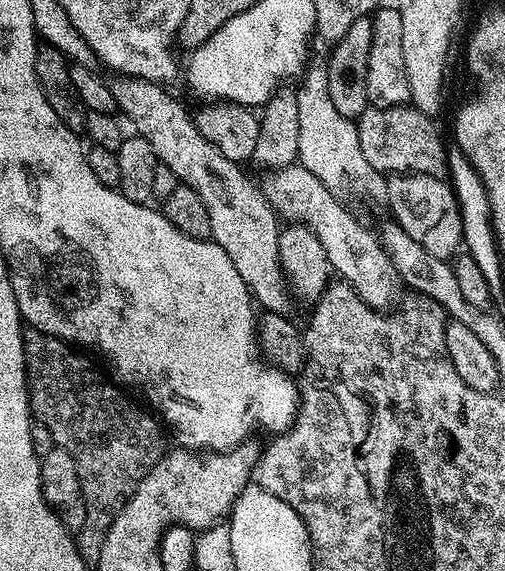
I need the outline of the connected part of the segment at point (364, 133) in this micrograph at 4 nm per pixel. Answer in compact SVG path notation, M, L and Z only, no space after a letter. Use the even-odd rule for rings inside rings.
M396 104L394 108L368 107L362 116L355 121L359 146L363 150L363 158L373 168L374 173L381 174L404 174L414 172L415 174L427 174L428 176L444 177L448 173L448 158L446 156L446 141L441 141L441 132L436 128L434 117L423 114L417 108L409 104Z

